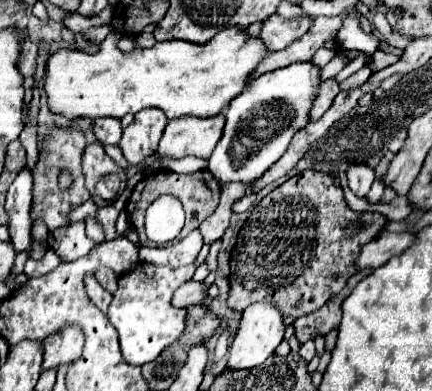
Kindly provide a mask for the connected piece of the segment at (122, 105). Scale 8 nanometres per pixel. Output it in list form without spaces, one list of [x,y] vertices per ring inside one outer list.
[[[239,28],[219,32],[207,46],[195,46],[183,40],[171,42],[157,42],[153,48],[135,48],[133,52],[121,52],[117,48],[117,34],[109,34],[105,42],[99,46],[95,54],[87,54],[73,48],[59,48],[47,60],[47,74],[45,74],[45,94],[47,104],[53,114],[61,114],[67,120],[77,118],[123,118],[127,112],[135,114],[143,108],[159,108],[165,112],[167,120],[183,118],[183,116],[215,116],[223,112],[223,108],[233,100],[243,86],[249,82],[251,70],[267,56],[259,38],[247,38],[245,32]]]

